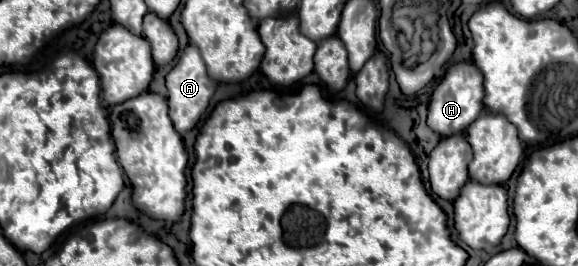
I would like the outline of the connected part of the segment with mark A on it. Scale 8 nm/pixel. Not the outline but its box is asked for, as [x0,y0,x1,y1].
[166,44,216,136]

